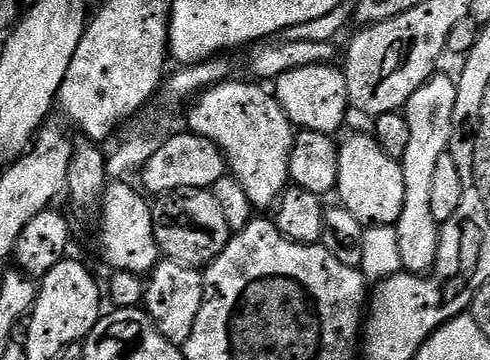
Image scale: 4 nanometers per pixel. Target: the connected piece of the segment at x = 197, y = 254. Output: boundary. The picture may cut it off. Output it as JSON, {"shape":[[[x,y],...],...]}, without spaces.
{"shape":[[[189,189],[183,193],[163,194],[157,201],[160,202],[152,205],[154,235],[161,254],[167,260],[193,267],[207,267],[212,264],[215,257],[222,255],[230,236],[230,230],[226,223],[226,215],[222,215],[222,207],[218,203],[215,193],[207,189]]]}

